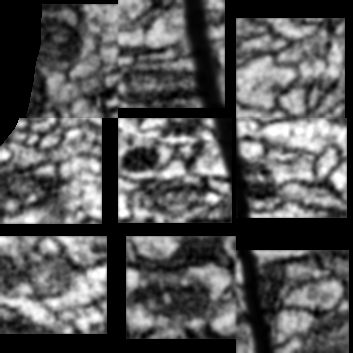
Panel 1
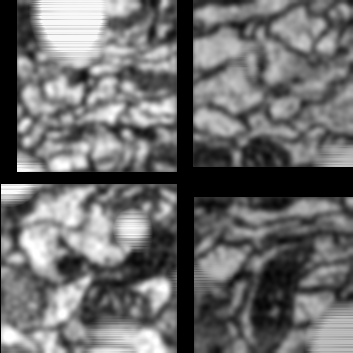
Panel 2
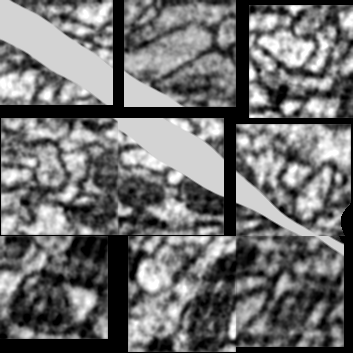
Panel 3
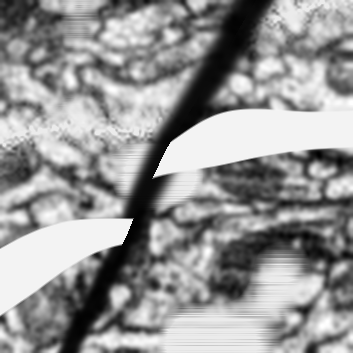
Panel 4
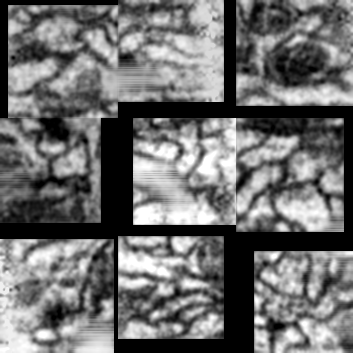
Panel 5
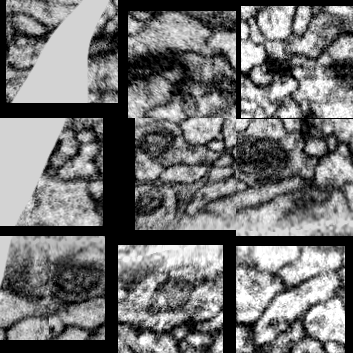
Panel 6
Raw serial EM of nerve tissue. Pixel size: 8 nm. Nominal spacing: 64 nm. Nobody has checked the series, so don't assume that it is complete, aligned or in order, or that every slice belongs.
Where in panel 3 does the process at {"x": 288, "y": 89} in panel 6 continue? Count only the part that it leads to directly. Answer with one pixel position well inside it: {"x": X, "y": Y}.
{"x": 289, "y": 108}

